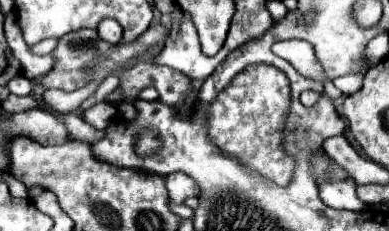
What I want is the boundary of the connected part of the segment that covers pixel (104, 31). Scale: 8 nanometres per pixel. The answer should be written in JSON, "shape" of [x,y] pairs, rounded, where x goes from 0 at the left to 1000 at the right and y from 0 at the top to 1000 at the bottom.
{"shape":[[[267,78],[257,104],[252,104],[252,156],[283,190],[303,190],[308,165],[314,165],[314,113],[288,87],[288,78]]]}

